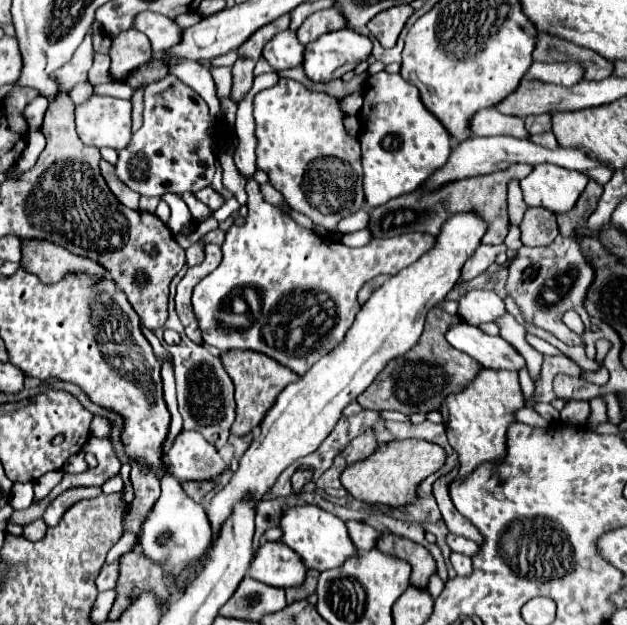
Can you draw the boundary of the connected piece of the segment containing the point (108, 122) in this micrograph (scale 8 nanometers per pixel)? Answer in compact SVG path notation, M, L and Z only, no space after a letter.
M93 95L87 103L75 107L75 123L77 123L77 135L83 139L83 143L121 151L131 141L131 101Z

